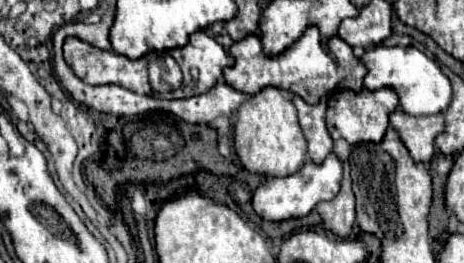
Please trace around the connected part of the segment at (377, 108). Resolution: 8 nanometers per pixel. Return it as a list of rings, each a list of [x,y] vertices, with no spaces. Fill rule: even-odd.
[[[380,88],[376,92],[362,90],[358,94],[352,90],[340,90],[328,98],[326,126],[334,140],[344,138],[348,144],[380,142],[388,128],[388,118],[396,108],[398,108],[398,96],[392,88]]]

